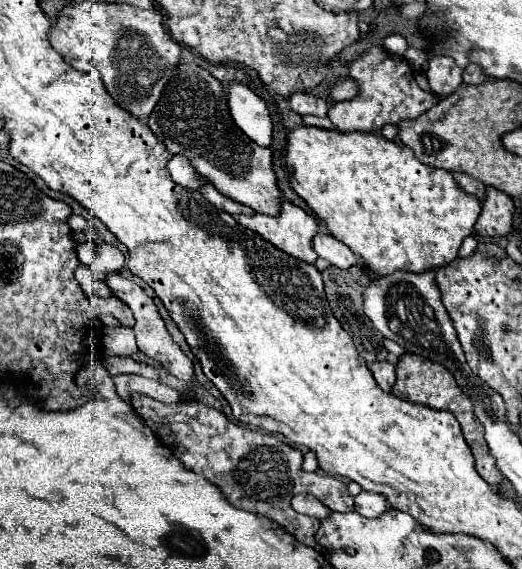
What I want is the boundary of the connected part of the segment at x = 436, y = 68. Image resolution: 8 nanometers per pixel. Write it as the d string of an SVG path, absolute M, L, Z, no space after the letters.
M432 56L428 62L426 78L430 82L432 92L438 96L450 96L462 84L464 68L460 68L450 56Z

